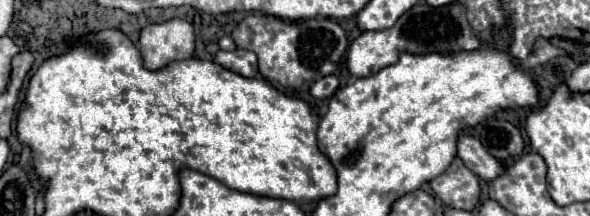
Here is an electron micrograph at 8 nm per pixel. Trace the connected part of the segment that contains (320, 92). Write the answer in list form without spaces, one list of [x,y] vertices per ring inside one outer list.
[[[325,75],[311,87],[311,95],[315,99],[329,99],[337,91],[337,87],[339,87],[339,79],[335,75]]]

